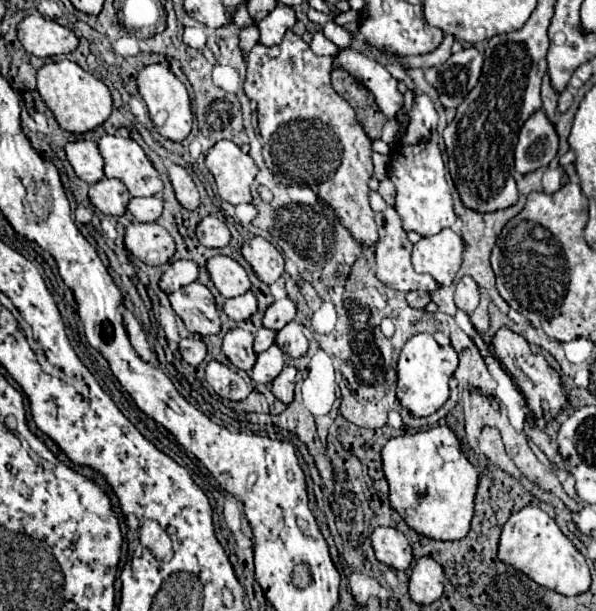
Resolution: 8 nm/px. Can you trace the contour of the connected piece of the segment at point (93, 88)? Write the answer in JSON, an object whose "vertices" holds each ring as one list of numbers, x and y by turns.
{"vertices":[[69,59,43,65,37,71,37,89,45,105,53,111,59,127,77,135,93,131,95,127,103,125,113,111,113,99,107,85]]}

